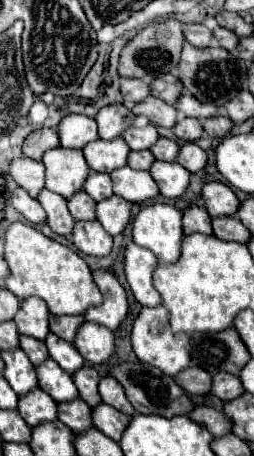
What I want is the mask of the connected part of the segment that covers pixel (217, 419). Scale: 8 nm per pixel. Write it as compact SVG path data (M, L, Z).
M197 407L193 413L189 413L193 421L203 425L207 431L211 431L215 437L223 437L227 433L233 433L233 423L227 419L221 411L213 407Z

